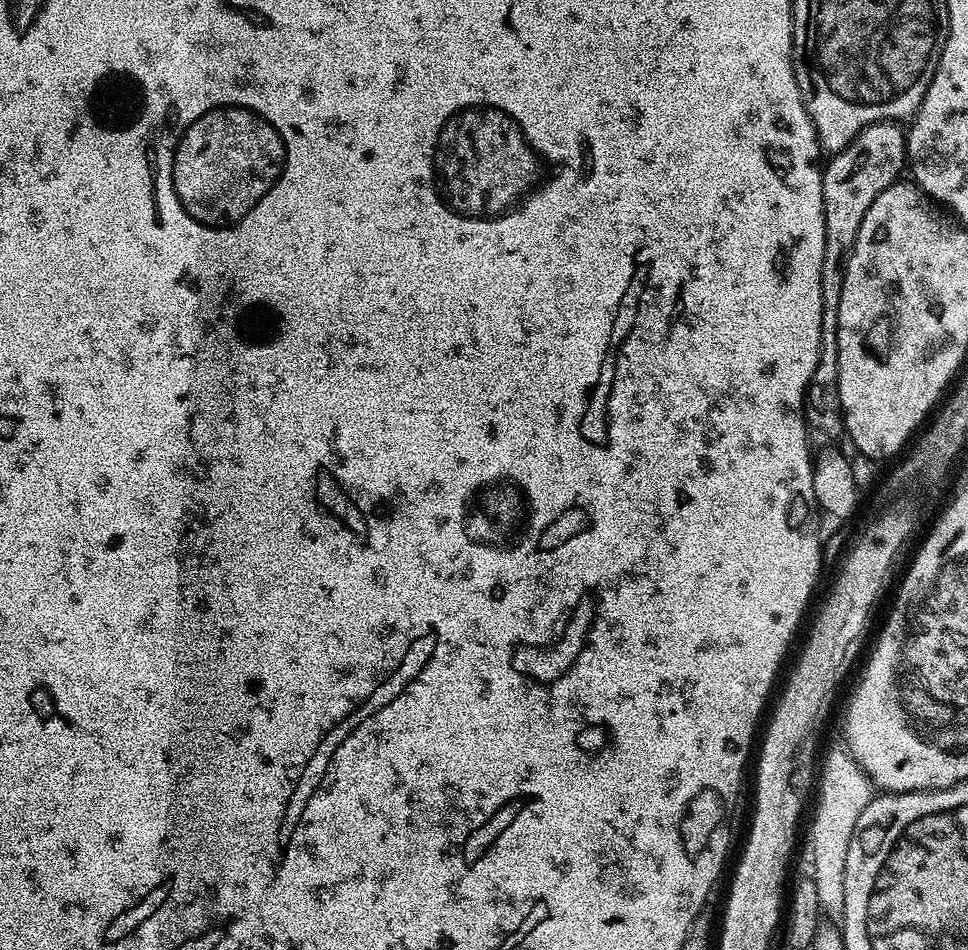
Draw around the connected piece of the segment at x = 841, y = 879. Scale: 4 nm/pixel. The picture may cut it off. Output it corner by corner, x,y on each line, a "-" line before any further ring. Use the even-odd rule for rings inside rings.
847,747
832,748
828,752
828,757
823,757
822,768
824,773
819,773
818,788
820,784
820,801
816,804
816,817
812,820
812,869
810,875
814,886
818,886
818,902
820,911
825,917
843,917
844,903
846,902
846,850
850,850
850,838
854,834
854,826
866,810
866,806
874,798
874,785
868,779
868,775
860,768
859,762
855,760

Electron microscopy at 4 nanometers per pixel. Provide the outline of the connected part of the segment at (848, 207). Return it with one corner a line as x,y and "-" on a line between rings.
879,120
866,126
841,151
831,153
832,160
822,168
822,210
826,218
826,254
822,258
822,338
818,366
814,366
814,374
804,392
804,425
808,428
808,443
813,449
824,450
839,436
845,435
844,411
838,386
838,302
842,302
842,282
844,281
844,265
852,253
854,238
858,238
858,226
862,226
862,218
866,218
866,210
874,203
874,198
886,190
886,186
897,183
901,179
900,171
906,168
906,132
899,123
891,120

